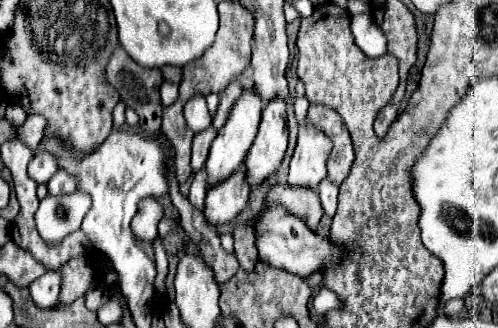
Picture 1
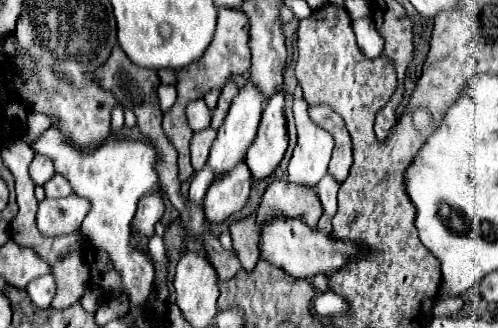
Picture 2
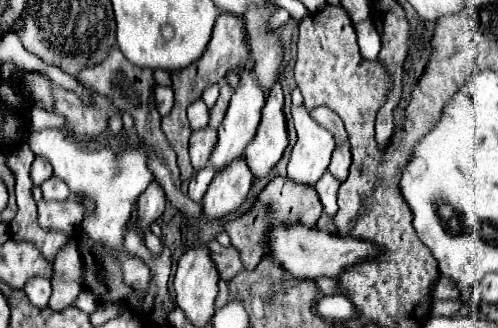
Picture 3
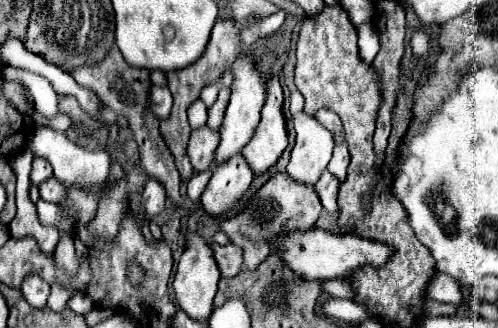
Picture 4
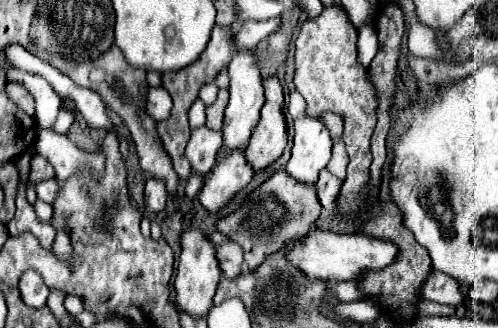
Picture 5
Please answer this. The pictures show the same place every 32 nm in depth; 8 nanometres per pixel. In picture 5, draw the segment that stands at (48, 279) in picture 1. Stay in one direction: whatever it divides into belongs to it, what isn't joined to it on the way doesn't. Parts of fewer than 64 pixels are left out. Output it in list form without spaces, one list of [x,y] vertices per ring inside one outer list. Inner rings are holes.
[[[26,270],[20,276],[18,290],[20,290],[20,298],[26,306],[36,308],[36,310],[46,306],[46,298],[48,298],[50,290],[48,290],[48,286],[44,284],[42,276],[36,270]]]

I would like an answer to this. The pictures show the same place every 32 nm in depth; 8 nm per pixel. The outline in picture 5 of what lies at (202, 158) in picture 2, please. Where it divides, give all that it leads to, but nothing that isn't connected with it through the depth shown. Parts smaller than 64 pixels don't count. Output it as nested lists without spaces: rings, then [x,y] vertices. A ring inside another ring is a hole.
[[[206,126],[192,130],[192,136],[186,146],[186,158],[190,160],[192,170],[196,170],[198,174],[208,174],[216,164],[220,148],[222,148],[222,132],[214,132]]]

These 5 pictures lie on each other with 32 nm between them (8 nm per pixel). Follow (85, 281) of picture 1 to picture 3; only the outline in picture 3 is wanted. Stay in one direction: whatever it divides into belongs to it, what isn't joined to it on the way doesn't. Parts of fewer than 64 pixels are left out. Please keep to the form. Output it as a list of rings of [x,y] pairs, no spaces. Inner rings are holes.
[[[70,242],[62,246],[54,258],[54,280],[48,306],[52,310],[64,310],[82,290],[82,260],[76,244]]]

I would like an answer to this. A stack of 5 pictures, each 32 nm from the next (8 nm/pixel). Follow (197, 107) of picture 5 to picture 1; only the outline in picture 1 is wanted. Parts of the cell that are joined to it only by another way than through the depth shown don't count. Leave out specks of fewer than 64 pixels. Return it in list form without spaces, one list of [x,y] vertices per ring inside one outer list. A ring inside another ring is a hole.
[[[194,96],[192,100],[188,100],[188,104],[184,106],[184,116],[186,116],[188,128],[192,132],[206,130],[212,124],[212,116],[210,116],[210,112],[206,108],[204,96]]]

